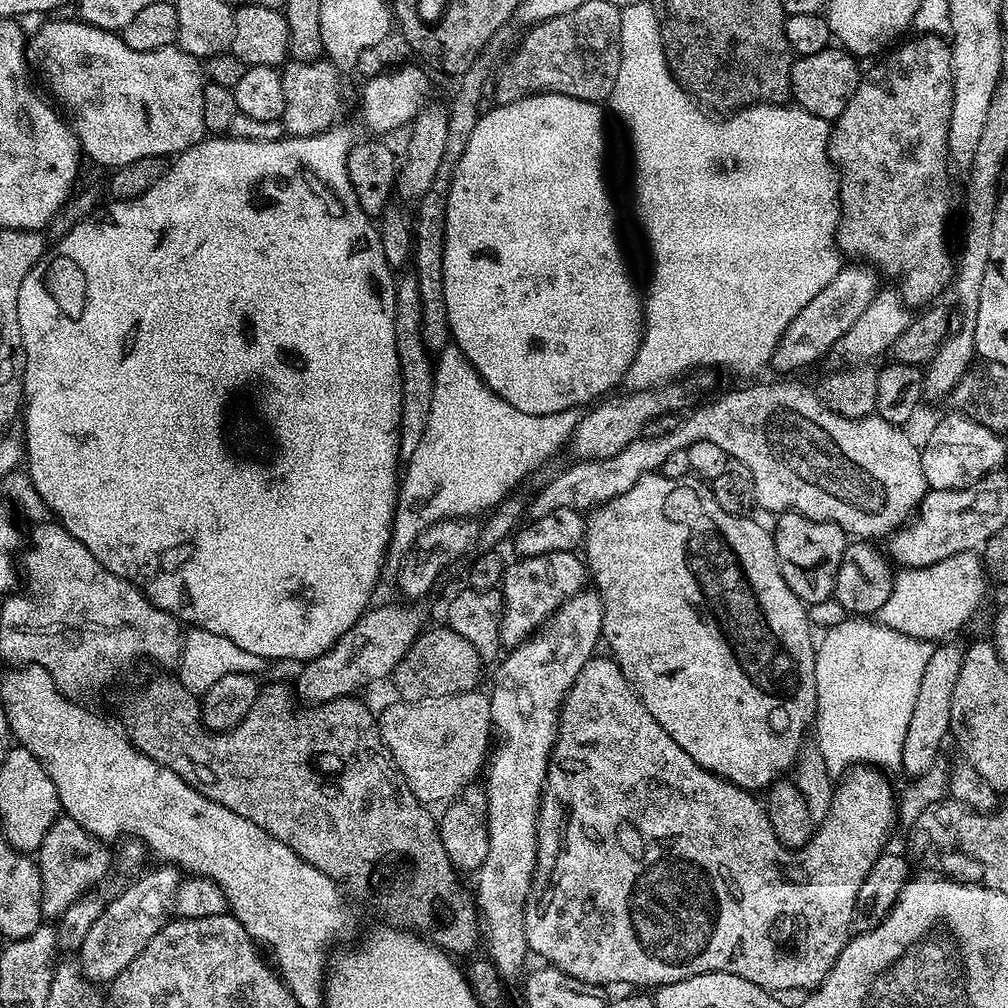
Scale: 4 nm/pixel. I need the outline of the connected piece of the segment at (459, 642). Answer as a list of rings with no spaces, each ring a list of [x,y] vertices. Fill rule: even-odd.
[[[441,626],[429,636],[421,635],[396,668],[394,681],[400,691],[399,699],[404,702],[427,702],[471,692],[480,680],[480,663],[482,657],[464,635],[450,627]]]

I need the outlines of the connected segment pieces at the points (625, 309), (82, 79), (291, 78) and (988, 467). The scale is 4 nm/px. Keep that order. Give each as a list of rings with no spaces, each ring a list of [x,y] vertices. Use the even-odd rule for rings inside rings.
[[[537,92],[513,104],[492,106],[479,117],[466,152],[457,162],[446,202],[444,242],[444,300],[451,339],[472,364],[484,385],[496,392],[511,408],[531,416],[591,405],[603,392],[619,385],[632,365],[638,343],[638,296],[620,253],[616,229],[616,204],[604,181],[604,112],[599,103],[579,100],[557,92]]]
[[[56,18],[45,19],[48,21],[33,36],[31,33],[27,37],[28,63],[35,71],[36,68],[40,71],[41,78],[56,95],[55,103],[70,117],[83,151],[94,163],[101,164],[107,170],[115,170],[130,162],[138,162],[138,158],[172,158],[205,139],[206,76],[197,57],[186,54],[178,46],[159,48],[153,52],[130,50],[130,46],[126,46],[123,38],[115,32],[95,28],[79,18],[52,19]]]
[[[327,58],[319,60],[292,60],[283,65],[282,94],[284,95],[284,130],[288,136],[317,136],[320,132],[327,132],[337,123],[336,115],[340,112],[340,76],[335,64]]]
[[[951,414],[944,416],[932,428],[928,441],[918,452],[918,468],[922,480],[933,488],[966,488],[981,480],[988,472],[995,472],[1004,460],[1004,444],[1001,433],[992,432],[986,426],[974,422],[969,416]]]

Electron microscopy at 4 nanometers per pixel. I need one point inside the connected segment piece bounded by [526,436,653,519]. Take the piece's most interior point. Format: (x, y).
(592, 483)

